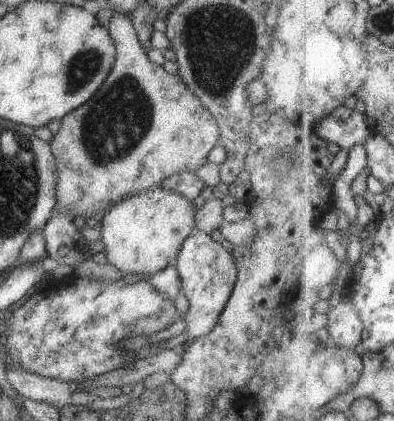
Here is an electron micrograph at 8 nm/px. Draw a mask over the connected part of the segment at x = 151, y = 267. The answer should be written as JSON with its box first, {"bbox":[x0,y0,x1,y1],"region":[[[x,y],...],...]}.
{"bbox":[99,187,196,278],"region":[[[155,187],[122,199],[100,219],[99,231],[102,234],[101,240],[105,244],[103,251],[108,263],[118,267],[124,275],[132,272],[132,274],[141,274],[143,278],[147,274],[152,276],[155,272],[168,268],[179,255],[183,242],[196,230],[196,209],[190,199],[166,187]]]}

